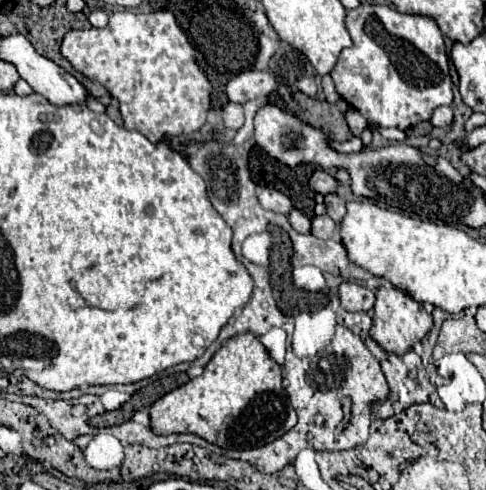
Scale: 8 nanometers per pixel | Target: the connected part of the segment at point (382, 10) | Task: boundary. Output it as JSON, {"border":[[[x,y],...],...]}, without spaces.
{"border":[[[360,4],[346,14],[346,30],[352,36],[352,46],[344,48],[332,70],[336,92],[354,106],[368,122],[378,126],[396,126],[406,130],[422,120],[430,120],[434,108],[452,104],[452,80],[448,68],[448,56],[444,46],[444,34],[430,16],[402,14],[386,4]]]}

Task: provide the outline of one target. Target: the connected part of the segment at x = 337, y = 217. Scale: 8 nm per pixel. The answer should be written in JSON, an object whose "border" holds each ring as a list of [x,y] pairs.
{"border":[[[328,194],[326,196],[326,208],[328,208],[328,216],[336,224],[340,224],[342,218],[344,218],[344,214],[346,214],[346,202],[342,198],[338,198],[336,194]]]}

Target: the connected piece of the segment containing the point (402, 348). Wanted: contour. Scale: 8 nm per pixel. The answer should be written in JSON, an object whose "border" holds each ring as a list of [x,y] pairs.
{"border":[[[390,286],[390,288],[378,288],[376,290],[376,304],[374,304],[374,324],[370,330],[370,336],[392,354],[404,354],[410,350],[416,342],[420,342],[428,330],[432,328],[432,316],[424,310],[420,302],[416,302],[410,294],[404,290]]]}

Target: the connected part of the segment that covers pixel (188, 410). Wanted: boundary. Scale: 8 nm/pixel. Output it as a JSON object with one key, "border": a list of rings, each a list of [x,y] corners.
{"border":[[[252,332],[232,336],[206,364],[202,376],[158,398],[150,408],[150,418],[154,434],[190,432],[226,450],[270,444],[298,422],[282,388],[282,366],[270,358]]]}

